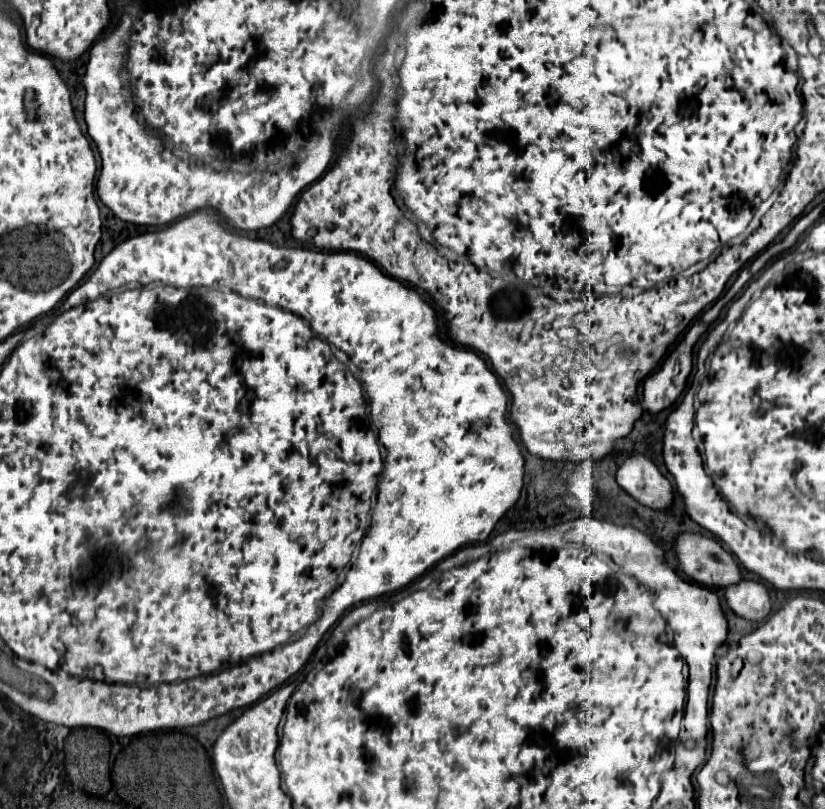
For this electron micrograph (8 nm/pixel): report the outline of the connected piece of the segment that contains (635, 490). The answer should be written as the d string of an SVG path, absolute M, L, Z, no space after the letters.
M644 456L626 458L616 474L616 480L632 498L652 510L670 510L674 502L674 490L670 482Z

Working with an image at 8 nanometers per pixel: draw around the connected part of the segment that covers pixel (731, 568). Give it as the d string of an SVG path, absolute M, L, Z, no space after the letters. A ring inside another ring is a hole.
M680 534L676 540L676 556L686 576L700 586L724 588L742 580L736 558L714 538L700 534Z

